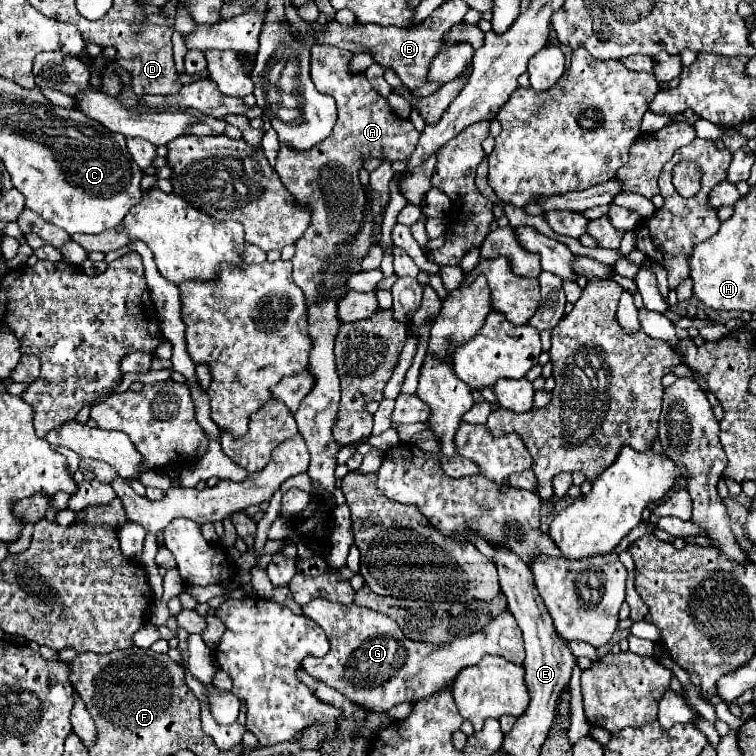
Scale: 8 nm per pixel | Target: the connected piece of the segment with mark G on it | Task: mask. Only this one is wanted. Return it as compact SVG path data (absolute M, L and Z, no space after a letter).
M311 600L303 606L303 614L315 620L331 642L331 650L325 656L307 656L303 668L307 674L333 686L367 712L381 714L397 704L413 704L431 696L439 688L445 688L461 668L477 664L485 654L497 654L513 664L523 664L525 660L523 636L509 610L501 612L481 632L457 638L449 644L409 640L391 616L361 608L355 602L333 604L329 600Z

